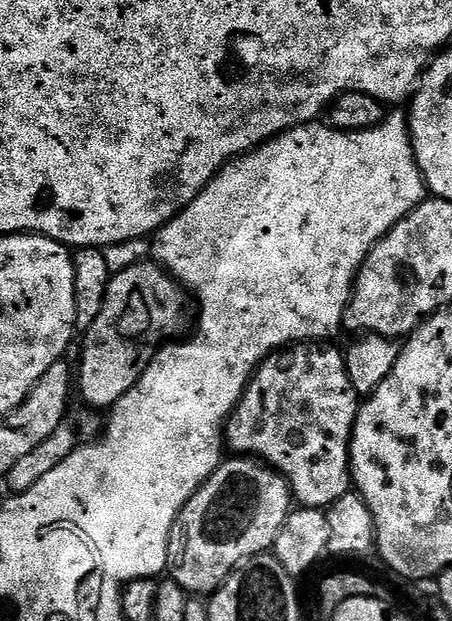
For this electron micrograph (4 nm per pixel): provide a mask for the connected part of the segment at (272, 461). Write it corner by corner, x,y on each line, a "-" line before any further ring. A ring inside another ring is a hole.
305,341
302,343
293,343
287,347
281,347
280,350
272,352
263,363
256,369
248,383
248,388
244,391
244,397
240,400
232,416
226,421
226,447
229,452
235,453
240,457
255,457
259,462
269,466
273,471
284,477
288,486
292,489
293,500
301,508
314,507
317,509
327,509
338,501
338,497
345,495
353,486
352,469
348,458
348,448
352,446
352,430
356,424
356,415
360,411
362,402
361,396
356,394
354,385
350,381
348,372
348,360
343,350
339,351
328,341

